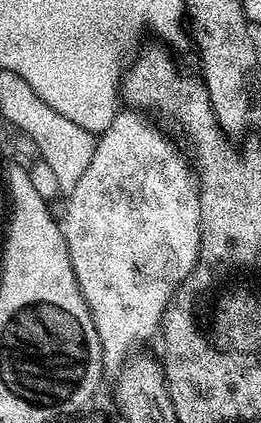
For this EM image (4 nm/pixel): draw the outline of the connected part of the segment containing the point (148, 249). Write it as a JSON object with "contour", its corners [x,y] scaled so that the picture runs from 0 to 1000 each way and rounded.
{"contour":[[[525,260],[452,262],[448,277],[425,288],[425,298],[410,298],[410,307],[372,322],[372,343],[364,345],[364,364],[349,364],[349,385],[333,392],[318,421],[303,421],[303,430],[287,430],[287,440],[257,456],[253,473],[264,475],[249,482],[249,513],[238,508],[226,520],[234,551],[249,556],[257,572],[257,600],[272,610],[272,638],[287,638],[287,667],[333,714],[333,733],[349,733],[349,761],[364,761],[364,790],[379,790],[387,835],[395,837],[387,877],[421,894],[448,889],[464,870],[490,858],[498,844],[544,820],[536,813],[556,813],[582,794],[590,801],[605,792],[617,754],[640,723],[663,709],[678,681],[732,650],[766,608],[770,508],[762,506],[755,418],[713,362],[697,352],[693,362],[567,281],[582,284],[567,272]]]}

